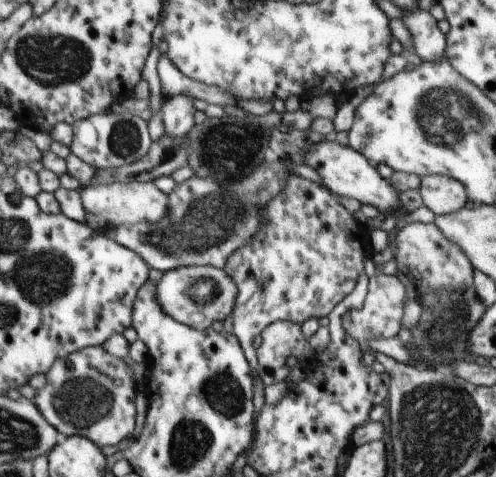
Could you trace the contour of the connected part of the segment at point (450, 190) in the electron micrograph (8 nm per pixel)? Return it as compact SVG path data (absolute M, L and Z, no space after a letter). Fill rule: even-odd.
M441 174L420 177L417 191L422 204L435 216L461 211L468 200L466 189L459 181Z

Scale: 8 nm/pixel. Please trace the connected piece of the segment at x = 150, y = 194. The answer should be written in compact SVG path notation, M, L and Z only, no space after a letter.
M133 181L130 183L101 183L85 186L81 190L81 198L85 213L93 213L108 220L111 225L123 223L158 223L169 212L169 195L161 192L153 181L146 183Z

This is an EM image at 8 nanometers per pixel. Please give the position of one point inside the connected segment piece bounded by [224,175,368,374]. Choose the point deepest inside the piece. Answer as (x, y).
(305, 260)

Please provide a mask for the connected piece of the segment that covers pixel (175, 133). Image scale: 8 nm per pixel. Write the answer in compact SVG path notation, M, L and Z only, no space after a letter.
M182 94L169 98L163 104L165 135L177 138L189 134L196 127L197 106L195 102L197 102L195 97Z

